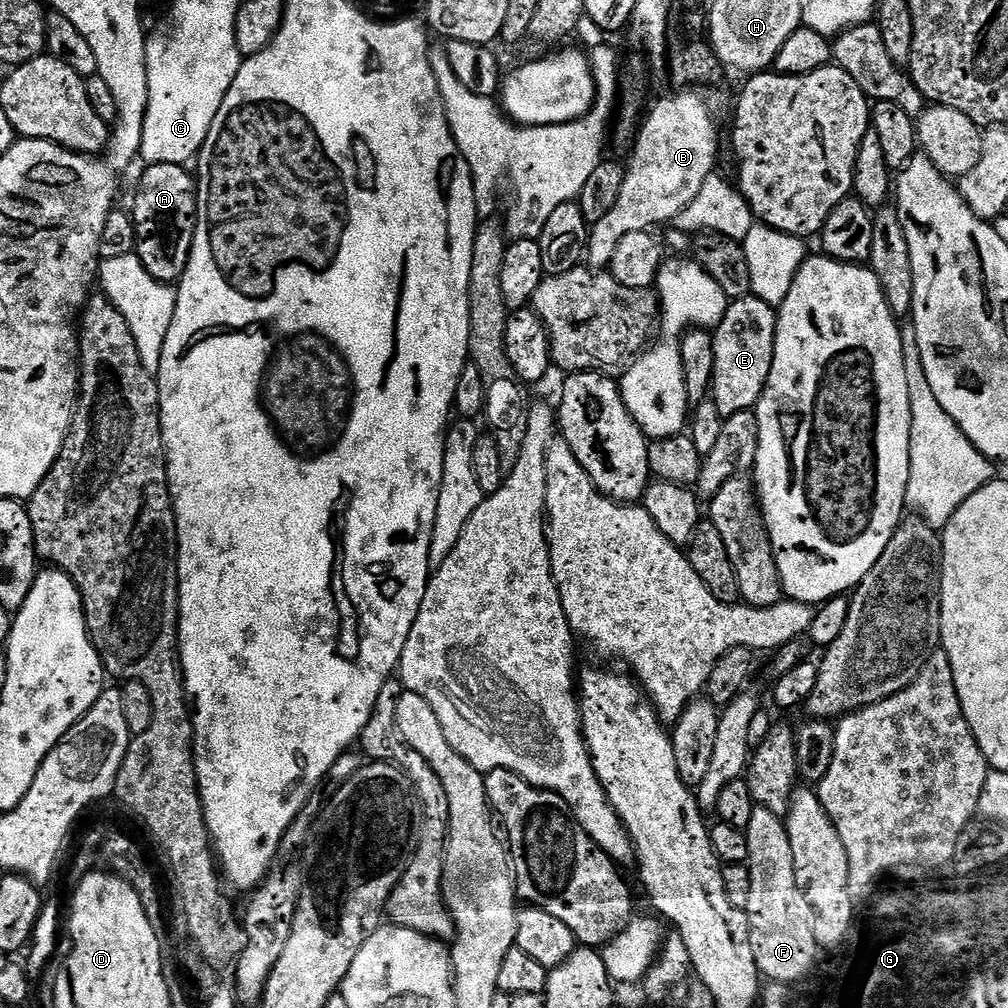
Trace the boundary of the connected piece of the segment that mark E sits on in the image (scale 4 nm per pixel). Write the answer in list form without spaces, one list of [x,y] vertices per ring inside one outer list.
[[[751,294],[729,303],[722,322],[714,329],[712,396],[725,418],[755,409],[770,378],[774,358],[777,309]]]

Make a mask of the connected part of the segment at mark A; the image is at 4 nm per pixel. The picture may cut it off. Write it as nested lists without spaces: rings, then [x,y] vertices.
[[[150,164],[143,169],[140,185],[136,188],[136,201],[130,207],[136,224],[135,255],[155,280],[175,285],[188,265],[196,233],[197,181],[182,164]]]

